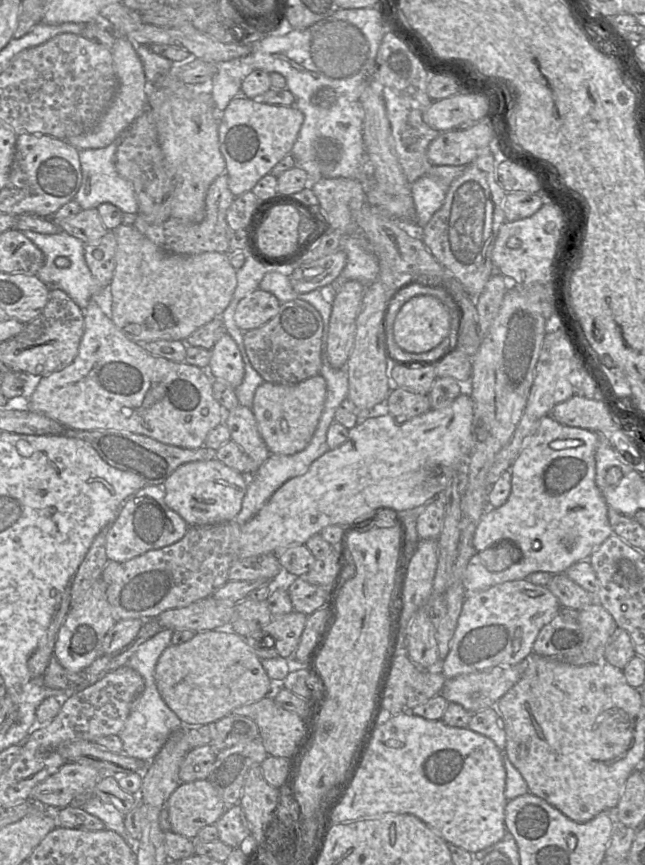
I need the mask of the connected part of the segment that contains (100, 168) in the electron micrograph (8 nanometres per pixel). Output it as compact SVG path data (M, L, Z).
M125 131L120 133L108 146L97 149L79 150L81 165L81 185L73 198L81 209L97 208L102 203L111 203L118 207L125 216L133 217L138 213L138 201L132 183L122 178L115 169L115 153L125 138Z

